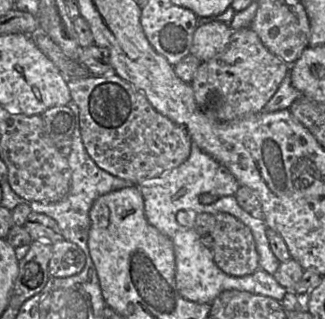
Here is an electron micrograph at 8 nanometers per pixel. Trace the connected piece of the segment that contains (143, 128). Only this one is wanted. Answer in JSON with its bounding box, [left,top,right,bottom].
[68,74,192,185]

